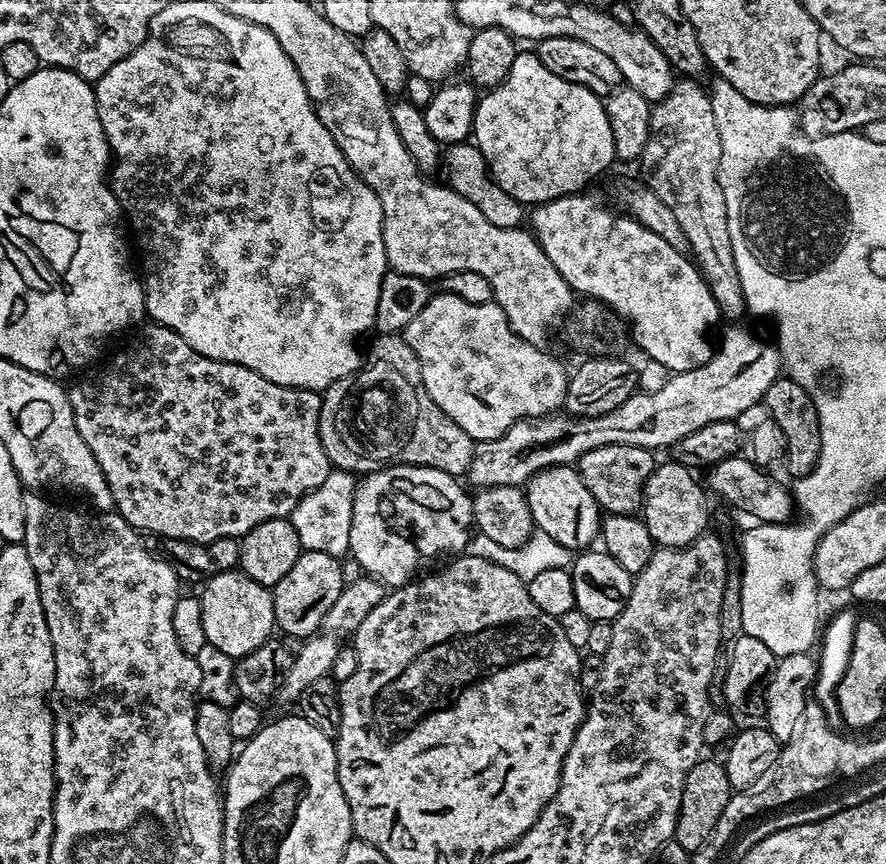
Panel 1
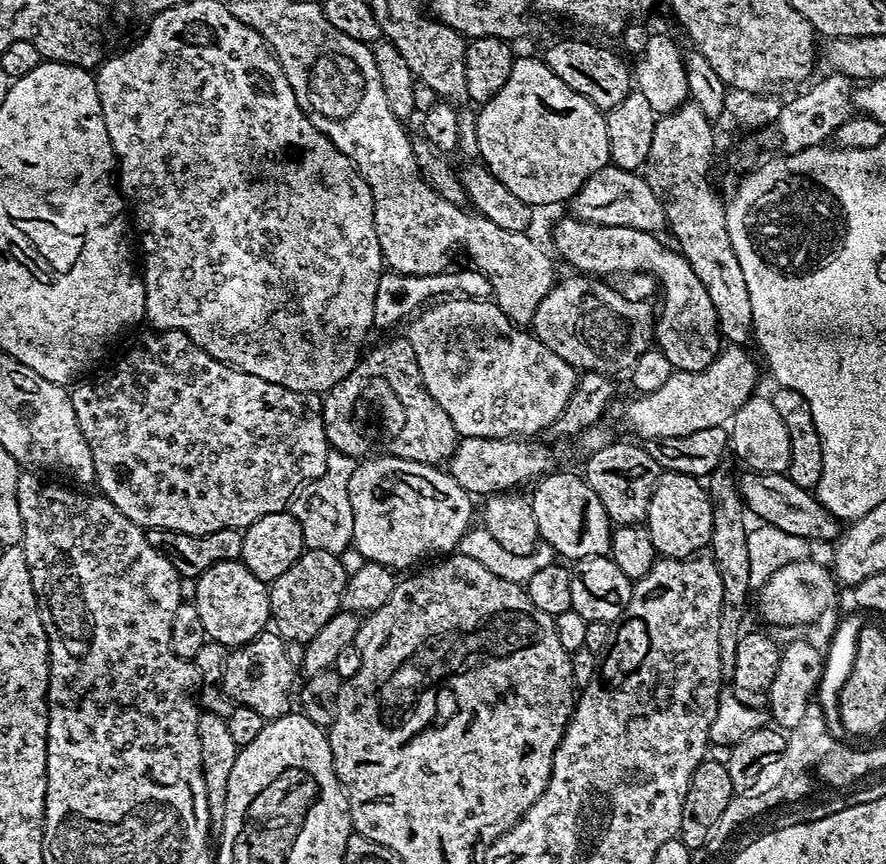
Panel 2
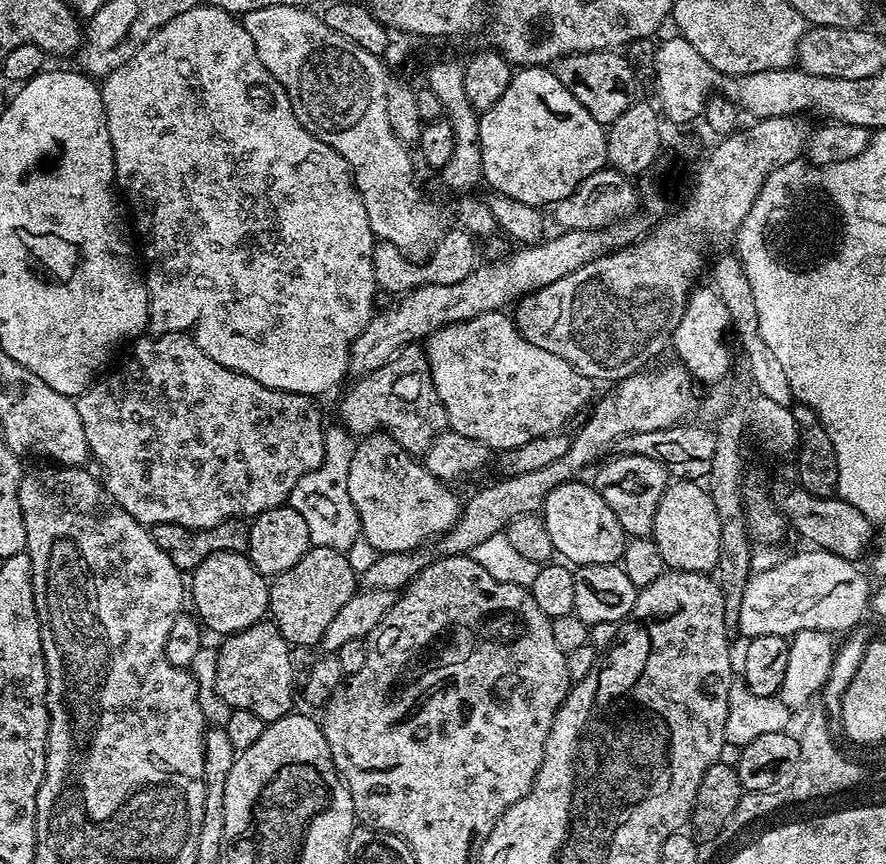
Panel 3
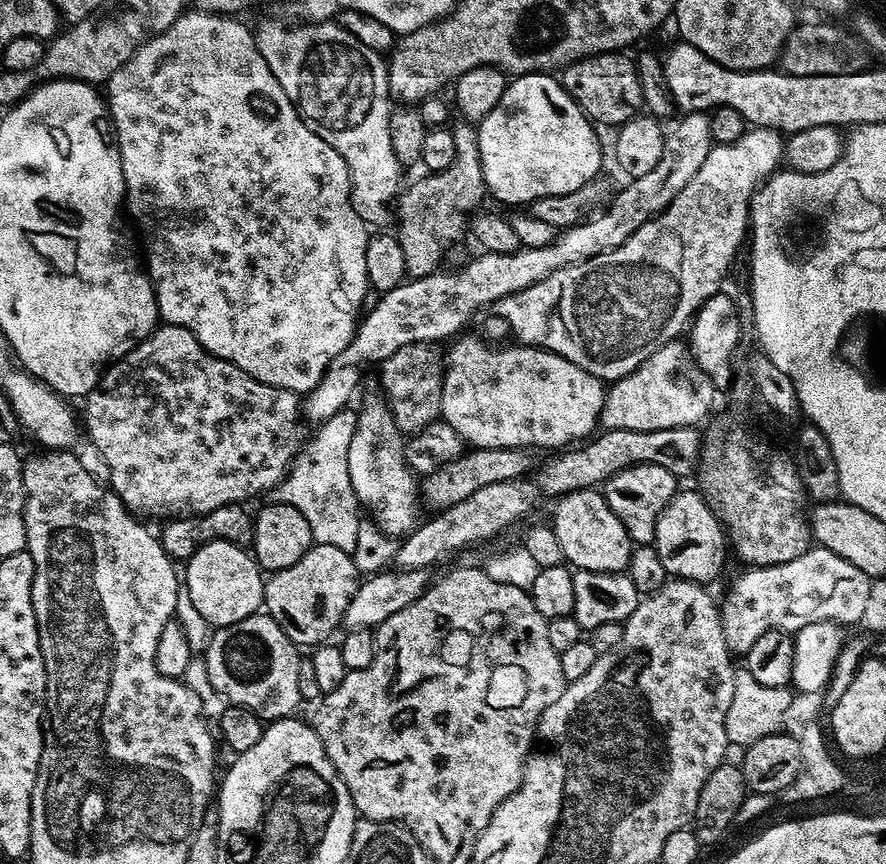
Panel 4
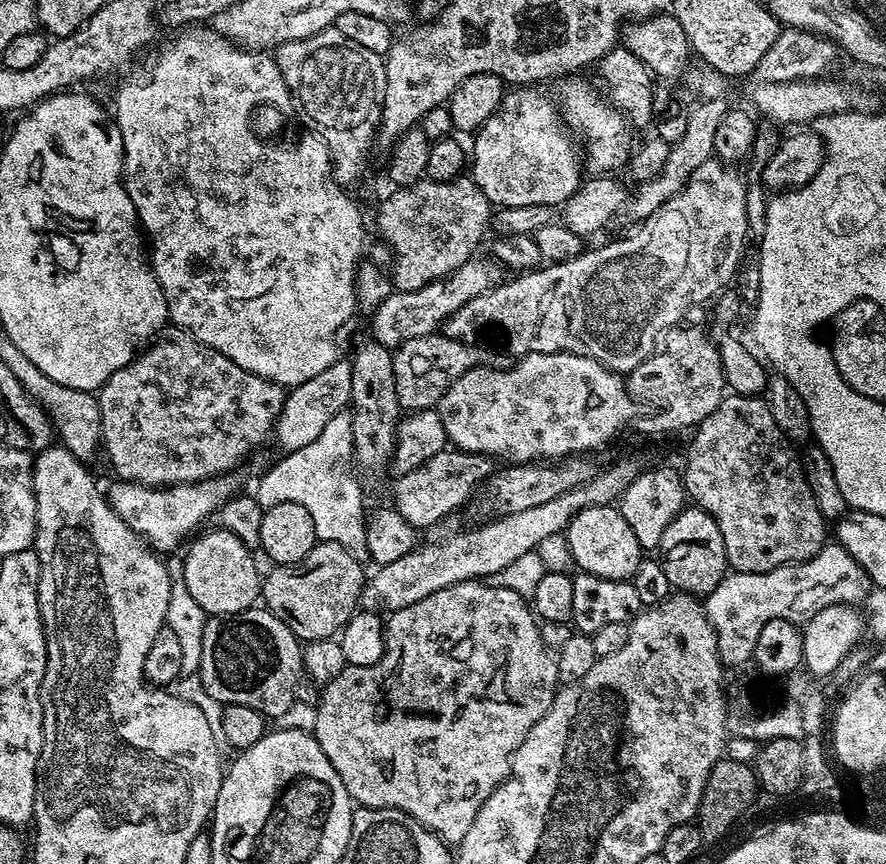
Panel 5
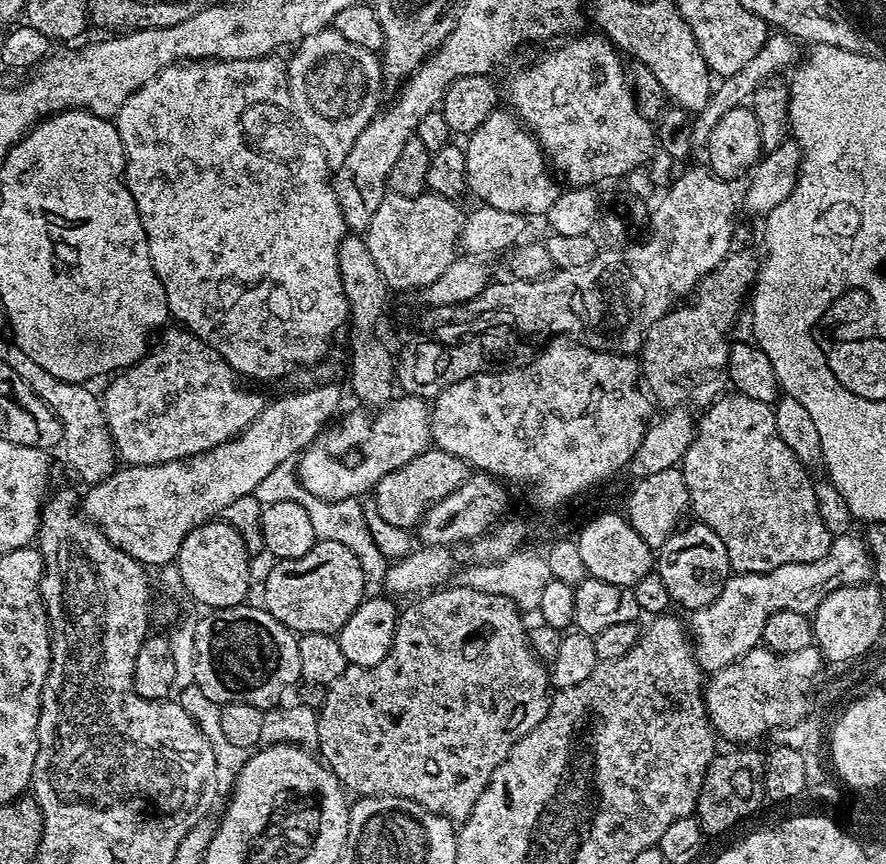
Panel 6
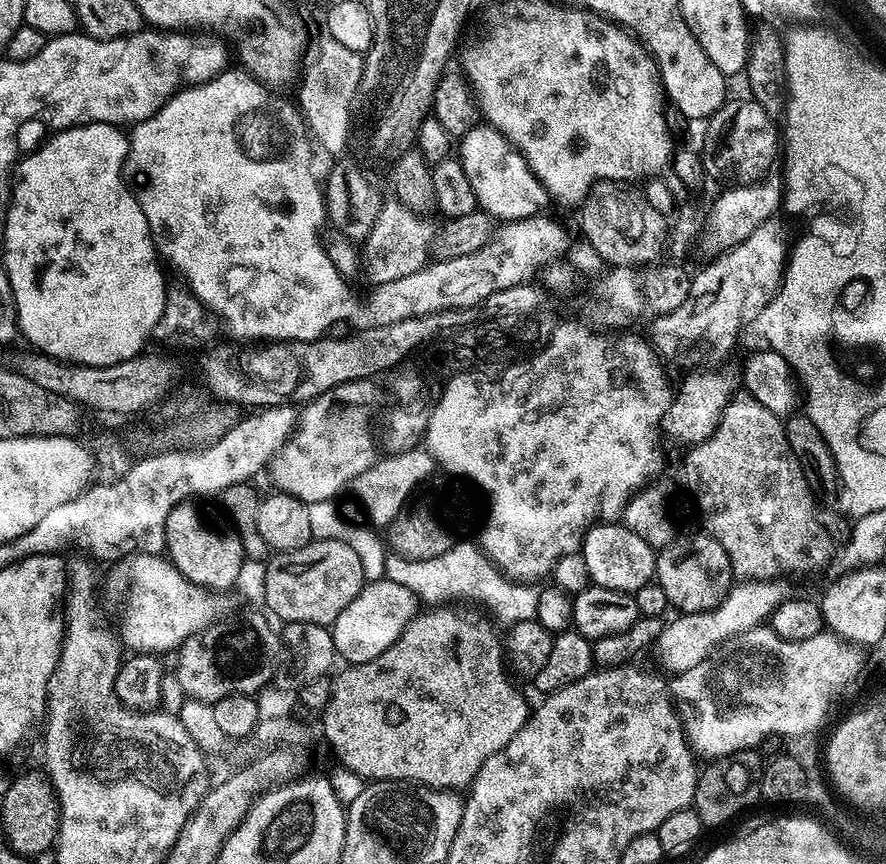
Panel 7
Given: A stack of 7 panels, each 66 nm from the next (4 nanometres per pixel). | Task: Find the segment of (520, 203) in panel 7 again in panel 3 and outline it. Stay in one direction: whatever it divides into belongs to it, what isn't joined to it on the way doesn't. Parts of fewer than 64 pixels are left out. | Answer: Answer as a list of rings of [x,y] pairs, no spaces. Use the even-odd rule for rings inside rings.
[[[524,66],[513,71],[510,86],[506,86],[506,94],[502,94],[502,98],[498,98],[498,102],[494,102],[494,106],[490,106],[490,110],[482,113],[480,133],[482,134],[483,183],[489,184],[492,192],[501,192],[510,198],[518,198],[518,202],[529,204],[535,208],[545,206],[544,204],[553,206],[560,199],[566,198],[584,179],[594,174],[595,171],[603,169],[608,158],[605,125],[599,124],[590,114],[590,110],[586,110],[586,106],[582,106],[582,102],[578,102],[578,98],[574,98],[574,94],[570,94],[570,90],[566,90],[566,86],[562,86],[562,82],[558,82],[555,71],[548,66]]]

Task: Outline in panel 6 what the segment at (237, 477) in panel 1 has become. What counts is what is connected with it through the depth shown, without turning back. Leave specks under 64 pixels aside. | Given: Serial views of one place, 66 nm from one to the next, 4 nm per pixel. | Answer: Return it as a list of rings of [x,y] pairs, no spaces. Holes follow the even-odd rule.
[[[168,326],[159,336],[160,341],[157,344],[155,341],[137,364],[113,375],[107,381],[108,389],[102,392],[105,416],[116,444],[117,457],[128,466],[165,464],[209,452],[214,446],[233,440],[242,430],[246,430],[246,426],[258,418],[266,403],[265,397],[260,397],[254,389],[240,385],[241,377],[225,362],[222,354],[218,354],[218,350],[202,342],[202,338],[187,328]]]

